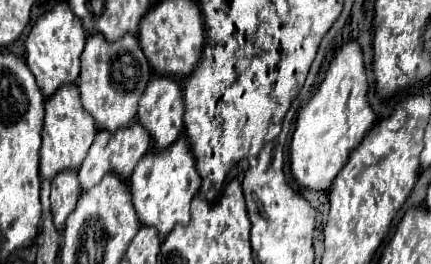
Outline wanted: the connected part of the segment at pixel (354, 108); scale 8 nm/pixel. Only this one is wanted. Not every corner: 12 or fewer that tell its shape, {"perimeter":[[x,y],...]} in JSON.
{"perimeter":[[334,53],[298,113],[290,167],[326,191],[376,115],[364,53]]}

